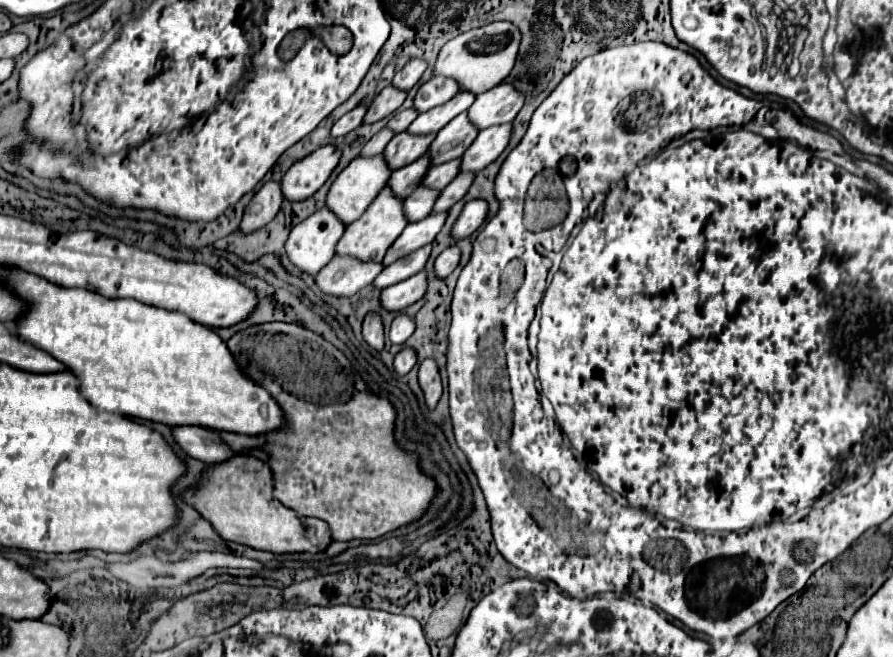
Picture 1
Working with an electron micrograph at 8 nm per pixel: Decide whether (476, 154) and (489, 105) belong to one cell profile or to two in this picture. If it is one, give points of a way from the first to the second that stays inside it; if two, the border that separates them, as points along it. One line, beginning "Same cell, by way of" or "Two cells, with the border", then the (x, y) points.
Two cells, with the border (478, 131), (488, 129), (493, 125), (504, 125), (505, 123), (512, 124)

